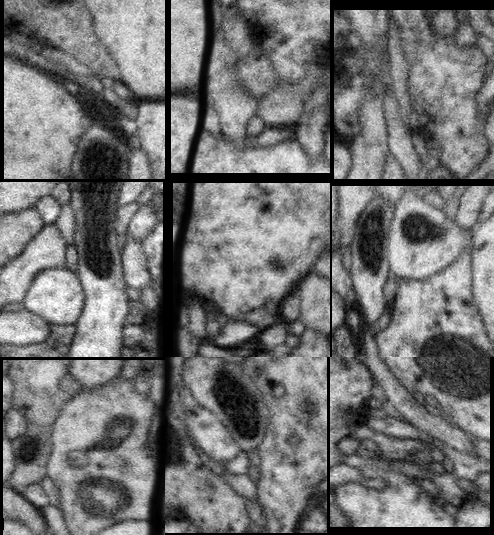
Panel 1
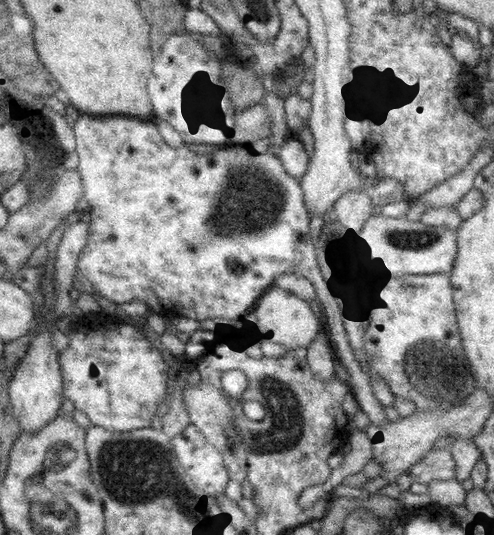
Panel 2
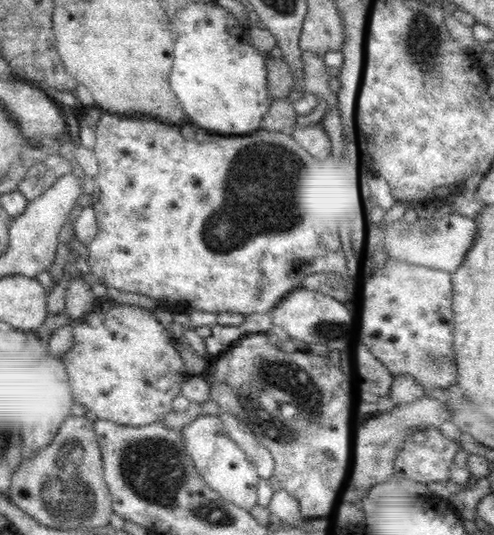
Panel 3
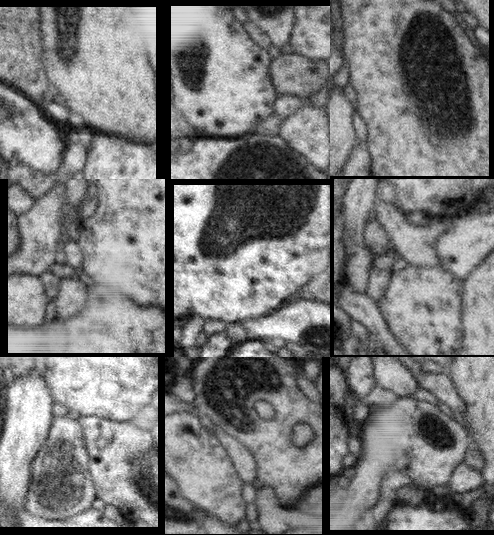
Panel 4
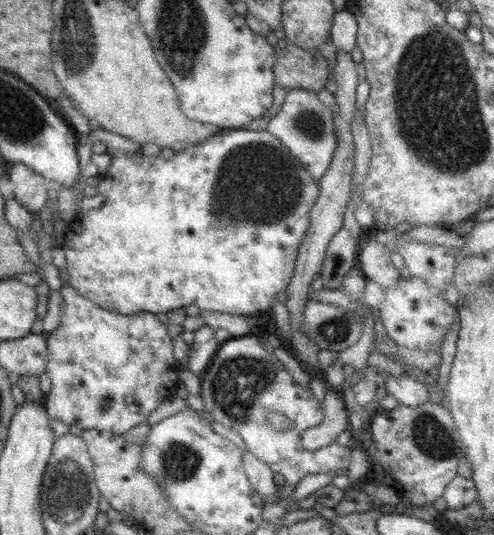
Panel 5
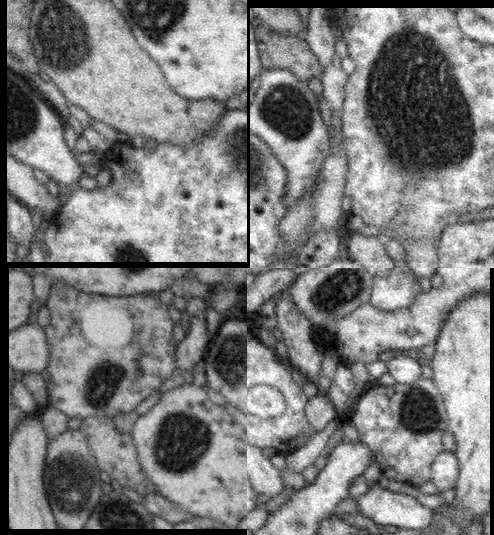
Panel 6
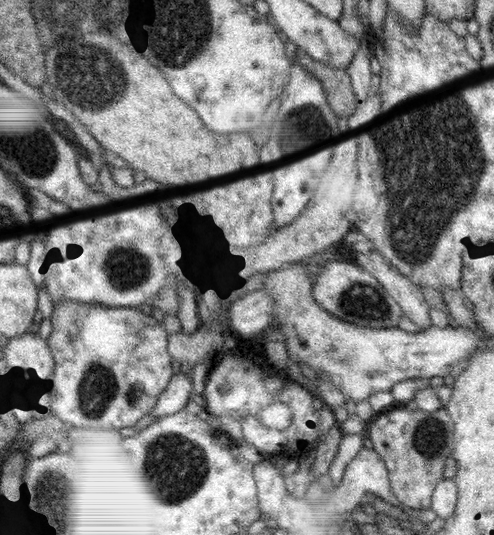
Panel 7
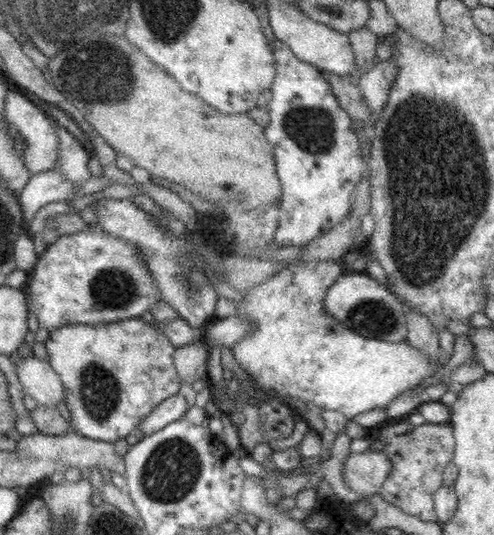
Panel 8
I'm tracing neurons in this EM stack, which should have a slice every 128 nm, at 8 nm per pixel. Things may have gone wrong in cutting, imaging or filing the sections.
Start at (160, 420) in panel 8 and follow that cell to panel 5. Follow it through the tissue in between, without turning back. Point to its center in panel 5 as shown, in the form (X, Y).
(203, 348)

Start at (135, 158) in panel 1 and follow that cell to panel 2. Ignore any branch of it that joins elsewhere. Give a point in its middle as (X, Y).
(26, 228)

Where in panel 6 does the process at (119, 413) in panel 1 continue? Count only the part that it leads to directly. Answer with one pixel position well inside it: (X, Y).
(71, 473)

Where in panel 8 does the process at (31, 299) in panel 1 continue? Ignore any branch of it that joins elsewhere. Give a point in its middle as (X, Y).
(1, 314)

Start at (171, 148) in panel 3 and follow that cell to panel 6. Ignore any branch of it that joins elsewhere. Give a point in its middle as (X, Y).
(206, 211)

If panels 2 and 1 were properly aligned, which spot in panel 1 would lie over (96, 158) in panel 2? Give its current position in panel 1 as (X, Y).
(153, 150)

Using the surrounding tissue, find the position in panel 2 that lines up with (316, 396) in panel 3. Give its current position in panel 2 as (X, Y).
(289, 403)

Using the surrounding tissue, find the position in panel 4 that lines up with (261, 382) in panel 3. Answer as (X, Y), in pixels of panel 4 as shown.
(237, 379)

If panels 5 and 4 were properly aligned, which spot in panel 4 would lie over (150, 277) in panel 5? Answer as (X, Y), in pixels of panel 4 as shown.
(158, 273)

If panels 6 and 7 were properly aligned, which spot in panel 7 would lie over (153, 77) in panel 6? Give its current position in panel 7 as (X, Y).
(178, 112)

